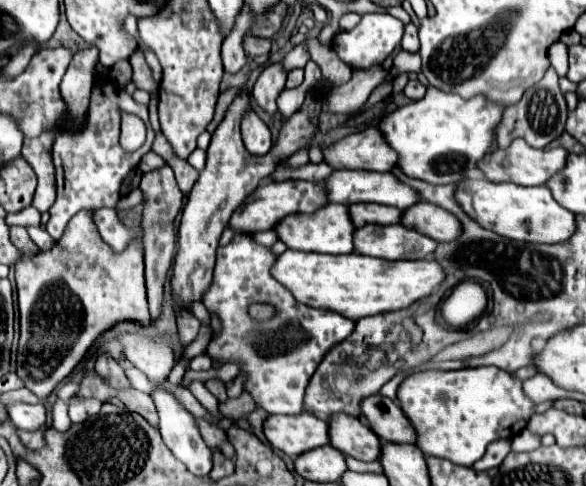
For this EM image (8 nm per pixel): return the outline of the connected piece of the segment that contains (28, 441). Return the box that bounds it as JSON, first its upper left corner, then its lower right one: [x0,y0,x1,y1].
[18,427,46,449]

